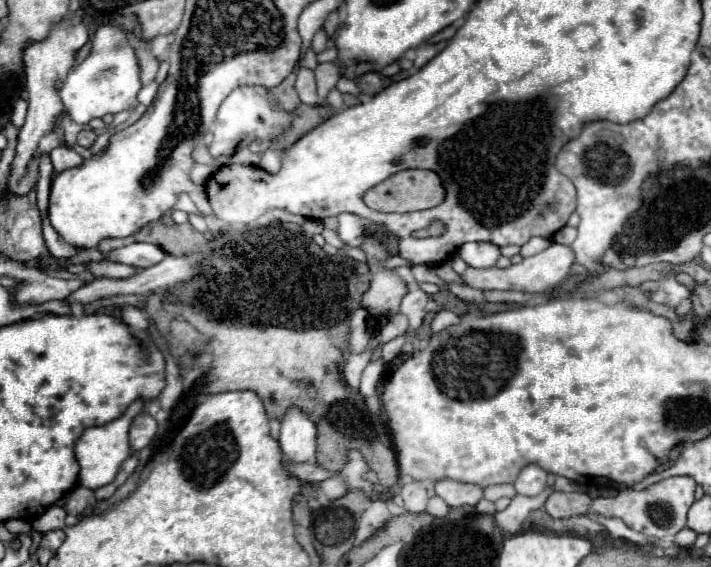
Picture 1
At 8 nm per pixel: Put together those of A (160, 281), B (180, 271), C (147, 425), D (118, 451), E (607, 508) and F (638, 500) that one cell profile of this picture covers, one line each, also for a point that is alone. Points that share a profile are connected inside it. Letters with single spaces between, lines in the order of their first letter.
A B
C
D
E F

